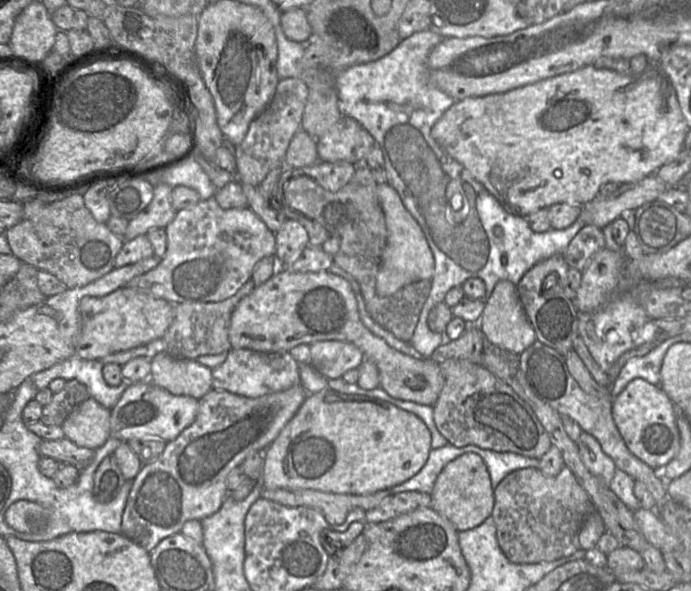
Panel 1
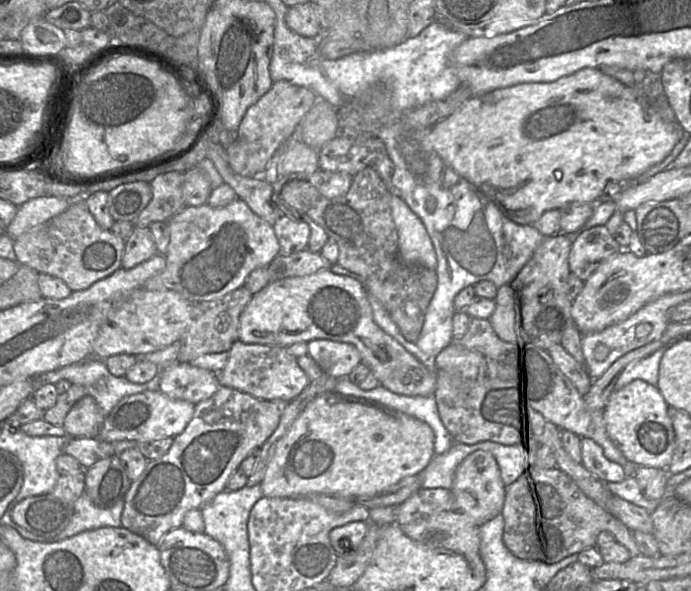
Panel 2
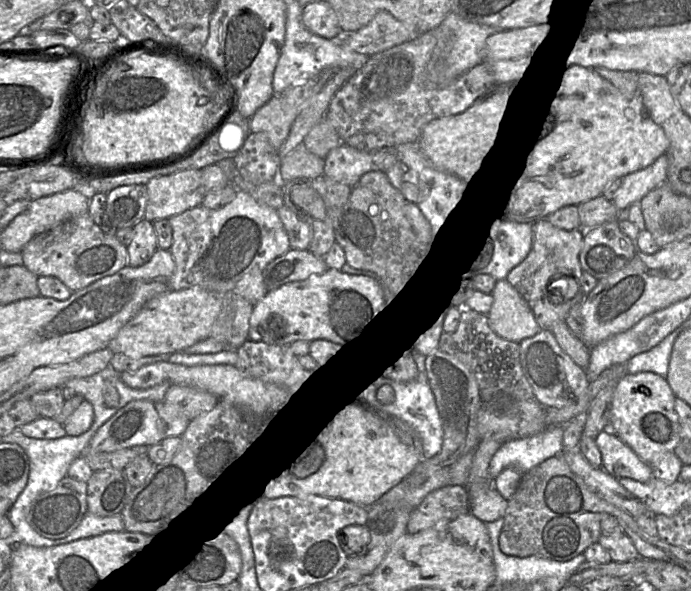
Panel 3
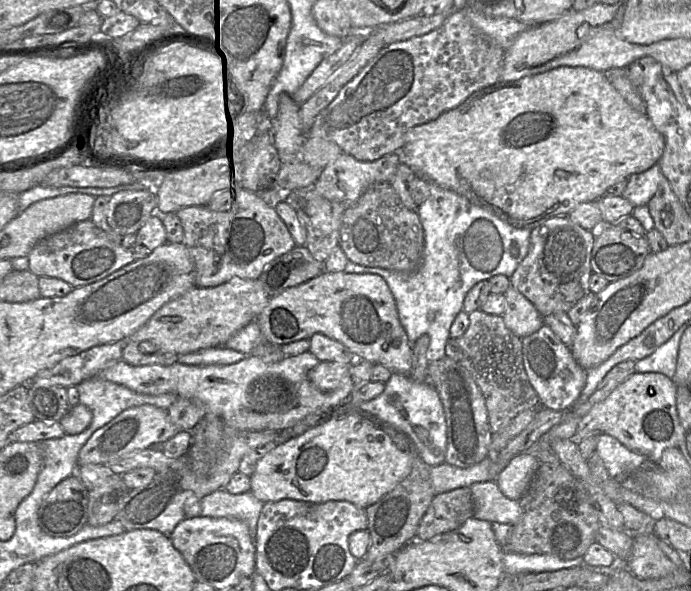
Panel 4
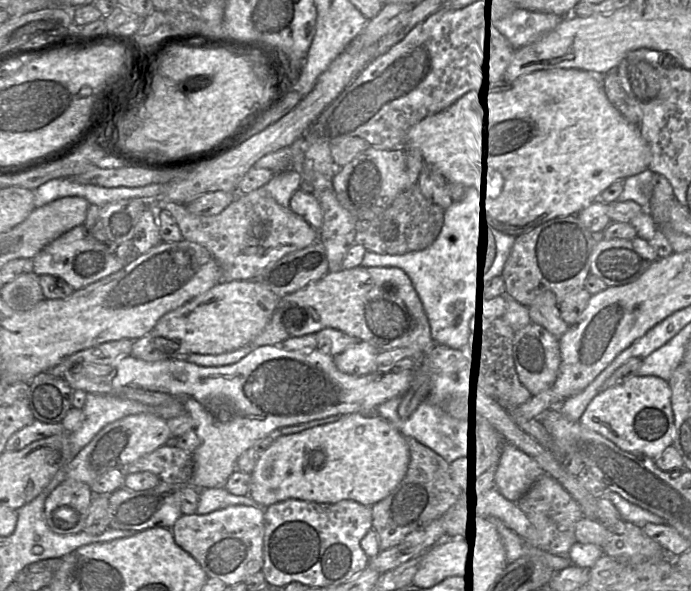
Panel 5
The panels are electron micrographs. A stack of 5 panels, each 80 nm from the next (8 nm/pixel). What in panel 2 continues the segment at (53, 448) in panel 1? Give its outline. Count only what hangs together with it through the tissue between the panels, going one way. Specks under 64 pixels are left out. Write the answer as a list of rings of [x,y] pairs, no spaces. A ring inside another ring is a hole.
[[[70,438],[64,448],[64,454],[76,458],[83,468],[88,469],[99,460],[117,456],[115,443],[97,438]]]

